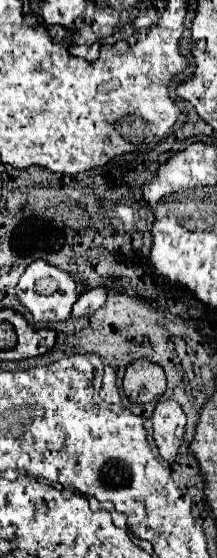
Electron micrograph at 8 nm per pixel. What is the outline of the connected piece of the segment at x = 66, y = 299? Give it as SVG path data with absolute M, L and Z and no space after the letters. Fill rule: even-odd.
M36 260L26 266L24 274L16 284L16 298L24 308L30 310L34 322L60 322L70 316L76 302L76 284L70 274L54 268L46 260ZM38 280L54 280L56 290L40 294L34 290Z

